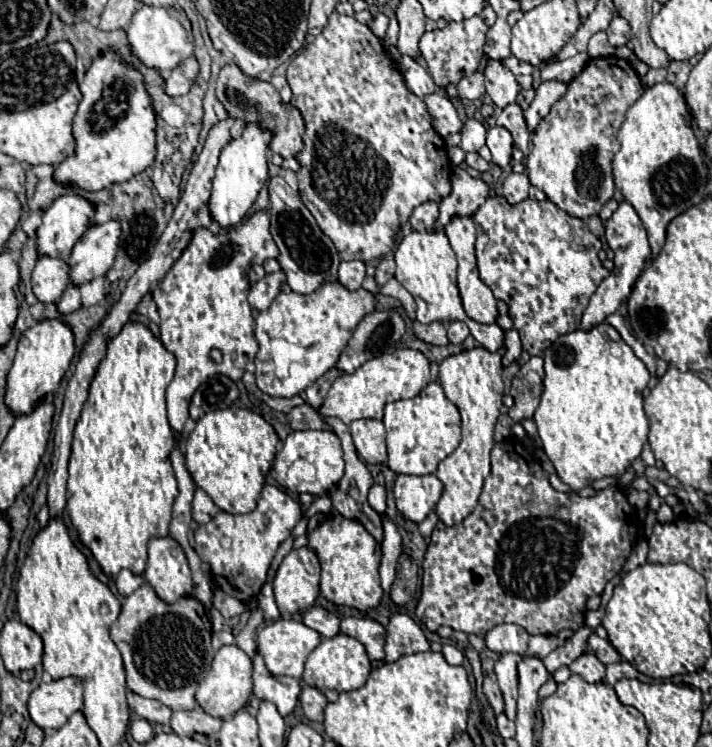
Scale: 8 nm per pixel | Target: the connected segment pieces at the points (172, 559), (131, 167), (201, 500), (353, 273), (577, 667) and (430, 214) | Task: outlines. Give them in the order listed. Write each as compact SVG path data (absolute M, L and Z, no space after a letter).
M171 536L149 540L145 580L165 602L175 602L177 598L189 596L193 592L187 556L177 540Z
M113 52L99 56L93 60L91 68L85 74L85 80L81 84L81 102L79 110L73 118L73 136L75 136L75 154L65 158L53 172L53 180L63 186L75 186L87 192L97 192L103 188L109 188L109 184L125 182L139 172L143 172L147 166L155 160L155 112L149 102L149 94L145 90L143 78L137 70L125 66L119 56L113 56Z
M197 488L195 498L193 498L193 520L197 524L207 524L217 512L219 512L219 508L211 500L211 496L205 490Z
M349 260L339 264L339 282L349 288L357 290L361 288L361 282L365 278L365 264L361 260Z
M589 652L581 654L569 668L573 674L583 676L591 684L605 680L605 664L595 654L589 654Z
M429 200L429 202L419 204L413 210L409 222L411 222L413 230L421 230L423 232L423 230L431 230L435 226L437 218L439 218L439 200Z

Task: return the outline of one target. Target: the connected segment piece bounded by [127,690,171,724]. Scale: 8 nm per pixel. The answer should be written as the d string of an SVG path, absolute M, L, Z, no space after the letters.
M127 690L127 704L129 708L139 714L141 718L149 720L149 722L159 722L159 724L169 724L171 720L171 710L167 706L163 706L161 702L157 700L149 700L149 698L143 698L131 690Z

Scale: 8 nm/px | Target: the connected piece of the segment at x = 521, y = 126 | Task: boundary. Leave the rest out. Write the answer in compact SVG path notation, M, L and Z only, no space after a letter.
M519 104L505 106L503 112L497 116L497 126L507 128L511 132L513 140L515 140L515 146L521 152L527 152L529 140L531 140L531 132L527 130L527 124L525 124L525 118L523 118L523 112L521 112Z

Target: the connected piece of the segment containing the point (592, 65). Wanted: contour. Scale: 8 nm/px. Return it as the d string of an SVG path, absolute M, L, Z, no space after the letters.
M617 56L589 60L583 72L569 82L565 96L557 100L557 104L553 104L549 114L541 118L541 122L533 132L533 150L527 156L527 176L531 184L543 190L551 202L555 202L561 210L569 212L575 218L587 220L589 216L599 214L601 206L609 198L613 198L613 192L615 192L611 162L619 150L617 132L625 122L625 112L643 92L645 88L629 60L617 58Z

